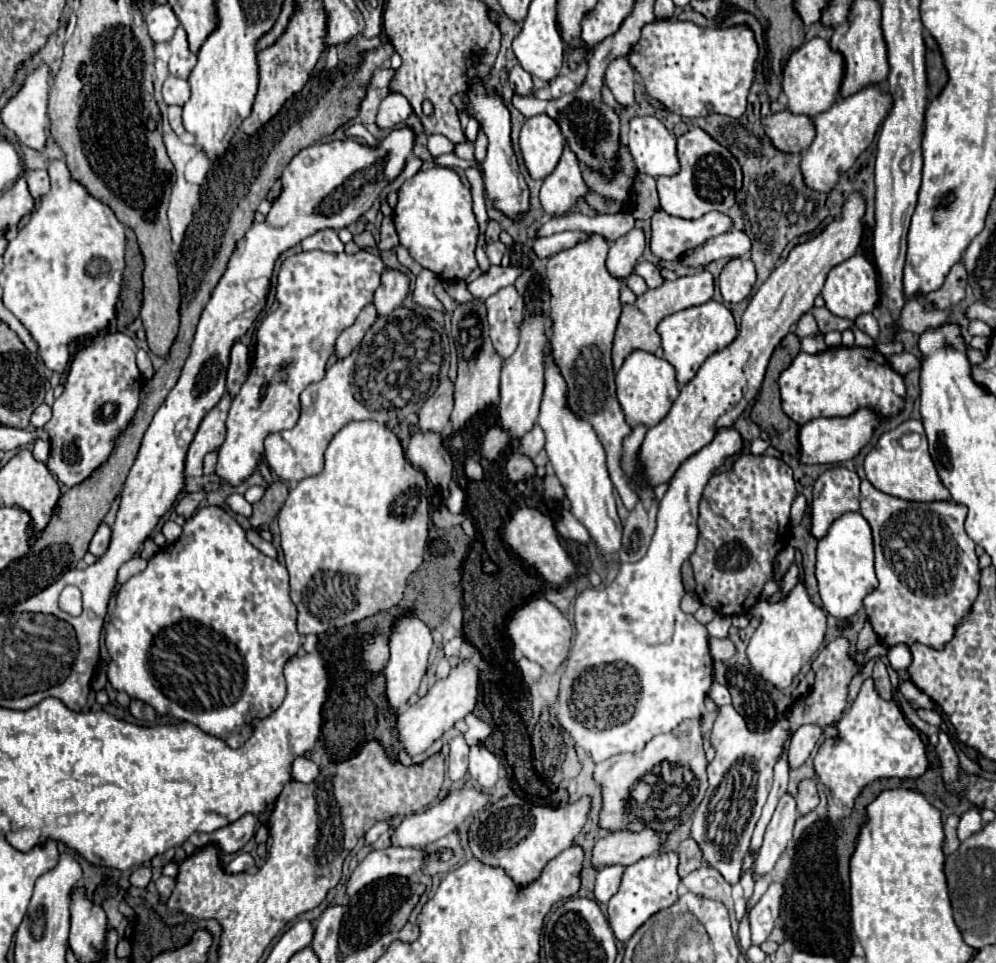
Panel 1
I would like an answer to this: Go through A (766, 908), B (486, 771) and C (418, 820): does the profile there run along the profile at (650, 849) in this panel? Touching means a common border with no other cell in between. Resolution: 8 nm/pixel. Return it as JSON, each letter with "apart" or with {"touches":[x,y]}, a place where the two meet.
{"A":"apart","B":"apart","C":"apart"}

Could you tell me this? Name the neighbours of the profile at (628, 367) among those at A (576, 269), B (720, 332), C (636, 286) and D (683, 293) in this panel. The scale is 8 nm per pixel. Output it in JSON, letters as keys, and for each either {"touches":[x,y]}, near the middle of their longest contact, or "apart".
{"A":{"touches":[619,402]},"B":{"touches":[675,370]},"C":"apart","D":{"touches":[631,352]}}

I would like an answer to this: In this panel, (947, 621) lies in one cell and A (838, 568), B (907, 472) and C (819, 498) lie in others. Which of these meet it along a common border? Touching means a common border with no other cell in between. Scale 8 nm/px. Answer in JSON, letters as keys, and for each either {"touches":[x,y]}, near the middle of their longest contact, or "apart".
{"A":{"touches":[874,555]},"B":{"touches":[900,497]},"C":{"touches":[859,495]}}

